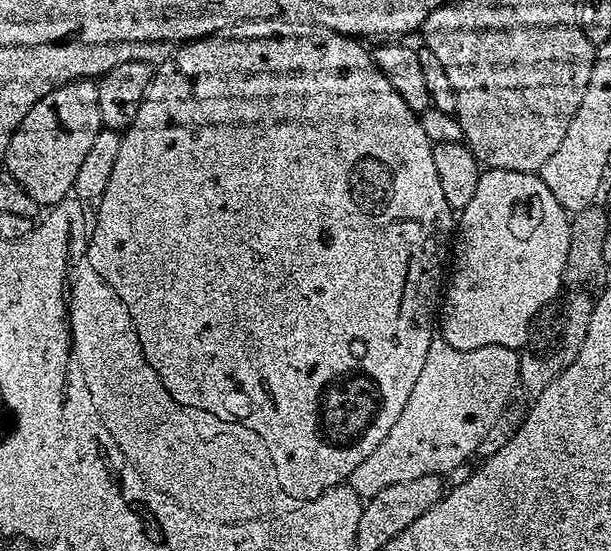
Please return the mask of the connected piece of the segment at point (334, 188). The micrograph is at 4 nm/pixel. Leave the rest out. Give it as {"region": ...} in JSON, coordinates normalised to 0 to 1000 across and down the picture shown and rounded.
{"region":[[[419,34],[419,36],[414,36],[414,38],[388,38],[388,40],[385,40],[385,44],[383,44],[383,45],[372,45],[372,47],[370,47],[370,49],[367,49],[367,51],[365,51],[365,53],[357,53],[357,56],[354,56],[354,58],[352,58],[352,60],[340,60],[340,62],[339,62],[339,65],[337,65],[337,67],[329,67],[329,69],[324,69],[324,71],[321,71],[321,73],[316,73],[316,74],[309,74],[309,76],[306,76],[306,80],[303,80],[303,82],[296,82],[296,83],[291,83],[291,87],[288,87],[288,91],[286,91],[286,94],[285,94],[285,96],[282,96],[282,98],[280,98],[280,102],[278,102],[278,103],[275,103],[275,105],[273,105],[273,109],[272,109],[272,111],[268,111],[268,113],[265,113],[265,116],[262,116],[262,118],[260,118],[260,120],[259,120],[259,123],[255,123],[255,125],[254,125],[254,127],[252,127],[252,132],[250,132],[250,138],[249,138],[249,143],[247,143],[247,156],[245,156],[245,158],[244,158],[244,165],[242,165],[242,167],[241,167],[241,178],[239,178],[239,180],[237,180],[237,181],[234,181],[234,185],[232,185],[232,187],[231,187],[231,201],[224,201],[224,216],[218,216],[218,223],[216,223],[216,225],[214,225],[214,227],[213,227],[213,229],[211,229],[211,230],[209,230],[209,232],[208,232],[208,234],[205,234],[205,236],[200,236],[200,241],[198,241],[198,274],[191,274],[191,296],[190,296],[190,298],[188,298],[188,299],[187,299],[187,301],[185,301],[185,318],[178,318],[178,332],[177,332],[177,336],[173,336],[173,339],[172,339],[172,347],[170,347],[170,348],[169,348],[169,352],[165,352],[165,356],[162,356],[162,363],[160,363],[160,367],[159,367],[159,377],[162,377],[162,388],[159,388],[159,390],[157,390],[157,394],[155,394],[155,408],[154,408],[154,401],[152,401],[152,414],[151,414],[151,416],[149,416],[149,417],[147,417],[147,423],[146,423],[146,432],[147,432],[147,430],[149,430],[149,439],[146,439],[146,441],[144,441],[144,445],[142,445],[142,466],[139,466],[139,474],[141,474],[141,479],[144,479],[144,481],[149,481],[149,483],[151,483],[151,485],[152,485],[152,492],[159,492],[159,499],[160,499],[160,501],[162,501],[162,503],[164,503],[164,506],[165,506],[165,508],[167,508],[167,510],[169,510],[169,512],[170,512],[170,514],[173,514],[173,517],[177,517],[177,519],[178,519],[178,523],[182,523],[182,525],[183,525],[183,528],[185,528],[185,530],[188,530],[188,534],[191,534],[191,535],[193,535],[193,537],[195,537],[195,541],[196,541],[196,543],[198,543],[198,550],[205,550],[205,557],[206,557],[206,559],[208,559],[208,563],[209,563],[209,564],[211,564],[211,572],[213,572],[213,574],[214,574],[214,579],[216,579],[216,583],[219,583],[219,584],[221,584],[221,601],[223,601],[223,604],[226,604],[226,606],[227,606],[227,628],[229,628],[229,630],[231,630],[231,632],[234,632],[234,650],[237,650],[237,652],[239,652],[239,655],[241,655],[241,661],[242,661],[242,662],[245,662],[245,666],[247,666],[247,670],[249,670],[249,672],[250,672],[250,675],[252,675],[252,677],[254,677],[254,679],[255,679],[255,681],[257,681],[257,682],[260,682],[260,686],[264,686],[264,690],[265,690],[265,691],[267,691],[267,699],[268,699],[268,701],[270,701],[270,702],[272,702],[272,704],[273,704],[273,708],[275,708],[275,710],[277,710],[277,717],[283,717],[283,724],[290,724],[290,731],[296,731],[296,733],[298,733],[298,735],[306,735],[306,737],[309,737],[309,739],[329,739],[329,740],[332,740],[332,742],[334,742],[334,744],[336,744],[336,746],[350,746],[350,748],[352,748],[352,751],[358,751],[358,755],[363,755],[363,753],[368,753],[368,751],[370,751],[370,750],[372,750],[372,751],[373,751],[373,753],[375,753],[375,755],[378,755],[378,757],[399,757],[399,759],[401,759],[401,760],[403,760],[403,762],[406,762],[406,766],[408,766],[408,768],[412,768],[412,770],[417,770],[417,771],[419,771],[419,777],[426,777],[426,784],[430,784],[430,788],[432,788],[432,791],[435,791],[435,793],[437,793],[437,802],[440,802],[440,806],[444,806],[444,819],[445,819],[445,820],[447,820],[447,822],[448,822],[448,824],[452,824],[452,826],[453,826],[453,848],[460,848],[460,862],[462,862],[462,868],[463,868],[463,869],[466,869],[466,877],[471,877],[471,878],[473,878],[473,886],[476,886],[476,887],[478,887],[478,889],[480,889],[480,891],[493,891],[493,893],[494,893],[494,895],[504,895],[504,893],[506,893],[506,891],[519,891],[519,889],[520,889],[520,886],[522,886],[522,884],[525,884],[525,882],[527,882],[527,880],[530,880],[530,878],[532,878],[532,877],[540,877],[540,873],[552,873],[552,875],[555,875],[555,878],[556,878],[556,880],[561,880],[561,878],[563,878],[563,875],[566,875],[566,873],[568,873],[568,871],[570,871],[570,869],[566,869],[566,868],[565,868],[565,864],[563,864],[563,862],[561,862],[561,858],[566,858],[566,862],[568,862],[568,864],[570,864],[570,866],[573,866],[573,862],[574,862],[574,857],[576,857],[576,855],[579,855],[579,851],[583,851],[583,849],[584,849],[584,848],[591,848],[591,840],[597,840],[597,833],[604,833],[604,826],[610,826],[610,819],[617,819],[617,811],[619,811],[619,809],[620,809],[620,806],[622,806],[622,804],[624,804],[624,797],[630,797],[630,789],[637,789],[637,775],[643,775],[643,768],[650,768],[650,760],[651,760],[651,757],[653,757],[653,755],[655,755],[655,753],[656,753],[656,744],[660,744],[660,742],[661,742],[661,740],[663,740],[663,731],[669,731],[669,717],[676,717],[676,702],[678,702],[678,701],[679,701],[679,699],[681,699],[681,697],[682,697],[682,688],[684,688],[684,684],[687,684],[687,682],[689,682],[689,666],[691,666],[691,664],[692,664],[692,661],[696,661],[696,642],[697,642],[697,641],[700,641],[700,637],[702,637],[702,623],[704,623],[704,621],[705,621],[705,619],[707,619],[707,617],[709,617],[709,606],[710,606],[710,604],[712,604],[712,603],[714,603],[714,597],[715,597],[715,563],[717,563],[717,561],[718,561],[718,559],[720,559],[720,554],[722,554],[722,526],[723,526],[723,525],[725,525],[725,523],[727,523],[727,517],[728,517],[728,483],[730,483],[730,481],[732,481],[732,479],[733,479],[733,474],[735,474],[735,446],[736,446],[736,445],[738,445],[738,443],[740,443],[740,437],[741,437],[741,417],[743,417],[743,416],[745,416],[745,414],[746,414],[746,408],[748,408],[748,394],[746,394],[746,388],[745,388],[745,387],[743,387],[743,385],[741,385],[741,381],[740,381],[740,376],[738,376],[738,372],[736,372],[736,368],[735,368],[735,367],[732,367],[732,363],[730,363],[730,361],[728,361],[728,352],[727,352],[727,348],[723,348],[723,347],[722,347],[722,330],[720,330],[720,327],[717,327],[717,325],[715,325],[715,301],[714,301],[714,299],[712,299],[712,298],[709,298],[709,274],[707,274],[707,272],[705,272],[705,265],[707,265],[707,261],[709,261],[709,260],[707,260],[707,258],[705,258],[705,254],[704,254],[704,252],[700,252],[700,250],[699,250],[699,247],[697,247],[697,245],[696,245],[696,230],[694,230],[694,229],[692,229],[692,223],[691,223],[691,218],[689,218],[689,212],[687,212],[687,207],[684,207],[684,205],[679,205],[679,203],[678,203],[678,201],[676,201],[676,200],[674,200],[674,198],[673,198],[673,196],[671,196],[671,194],[668,194],[668,191],[666,191],[666,189],[664,189],[664,187],[663,187],[663,180],[661,180],[661,178],[660,178],[660,176],[658,176],[658,174],[656,174],[656,172],[650,172],[650,165],[643,165],[643,151],[637,151],[637,143],[630,143],[630,136],[624,136],[624,129],[622,129],[622,127],[620,127],[620,123],[619,123],[619,122],[617,122],[617,114],[615,114],[615,113],[614,113],[614,111],[612,111],[612,107],[609,107],[609,105],[607,105],[607,98],[606,98],[606,94],[604,94],[604,89],[602,89],[602,83],[599,83],[599,85],[597,85],[597,83],[594,83],[594,82],[599,82],[599,80],[594,80],[594,78],[589,78],[589,76],[588,76],[588,74],[586,74],[586,73],[583,73],[583,69],[579,69],[579,67],[571,67],[571,65],[568,65],[568,62],[566,62],[566,60],[548,60],[548,58],[545,58],[545,56],[543,56],[543,53],[532,53],[532,51],[527,51],[527,49],[517,49],[517,47],[514,47],[514,45],[511,45],[511,44],[507,44],[507,42],[484,42],[484,40],[483,40],[483,38],[481,38],[481,36],[476,36],[476,34]]]}

